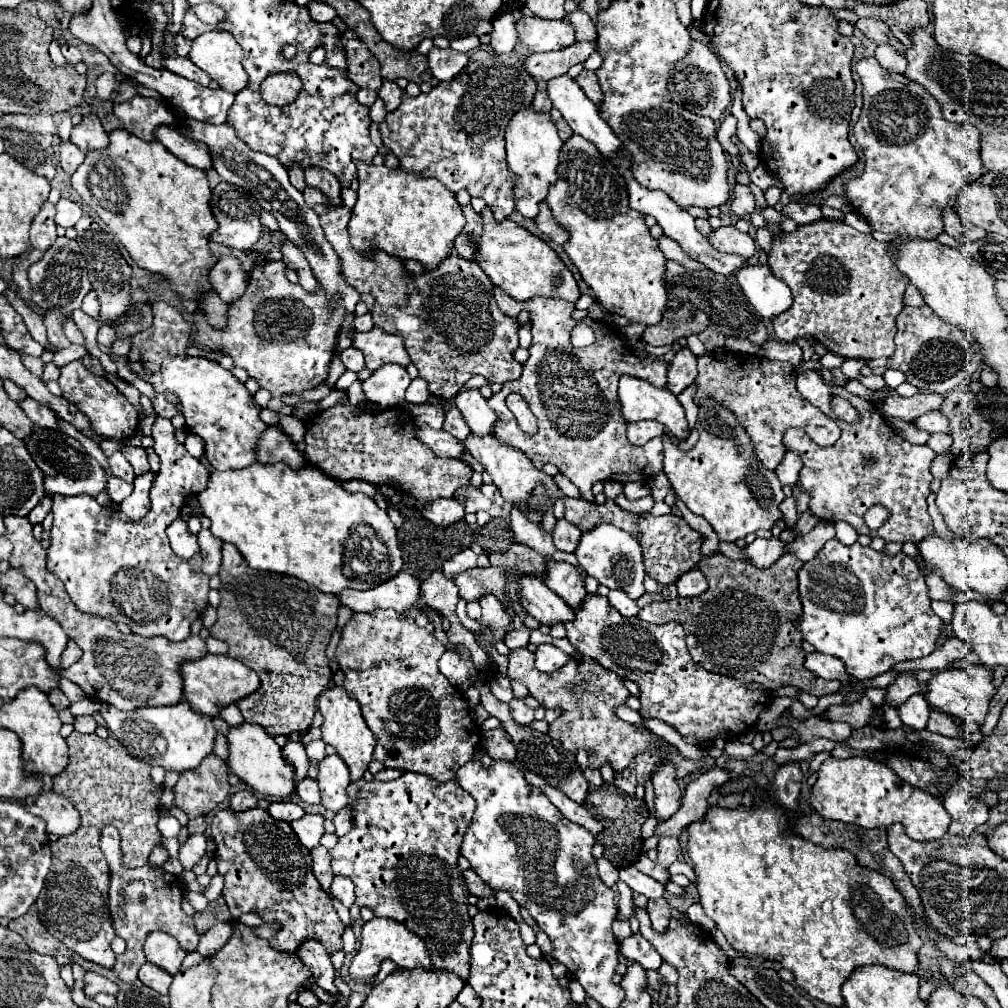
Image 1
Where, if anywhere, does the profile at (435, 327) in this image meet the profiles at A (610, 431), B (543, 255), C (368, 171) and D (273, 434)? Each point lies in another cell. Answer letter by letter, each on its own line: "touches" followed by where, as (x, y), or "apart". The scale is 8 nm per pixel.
A: touches (498, 305)
B: touches (484, 272)
C: touches (374, 251)
D: apart

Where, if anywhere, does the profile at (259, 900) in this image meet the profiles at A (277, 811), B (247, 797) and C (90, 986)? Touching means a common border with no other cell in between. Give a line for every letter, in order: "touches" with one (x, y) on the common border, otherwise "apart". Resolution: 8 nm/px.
A: touches (275, 818)
B: touches (241, 811)
C: apart

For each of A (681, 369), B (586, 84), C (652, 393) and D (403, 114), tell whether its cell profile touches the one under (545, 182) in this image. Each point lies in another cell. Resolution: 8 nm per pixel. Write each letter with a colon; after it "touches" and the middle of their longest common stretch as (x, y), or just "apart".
A: apart
B: apart
C: apart
D: touches (506, 159)

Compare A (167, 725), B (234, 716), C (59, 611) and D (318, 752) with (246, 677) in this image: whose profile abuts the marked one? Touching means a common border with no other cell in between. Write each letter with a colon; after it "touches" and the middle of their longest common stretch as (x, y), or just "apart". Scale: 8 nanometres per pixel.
A: touches (196, 711)
B: touches (225, 706)
C: touches (181, 674)
D: apart

